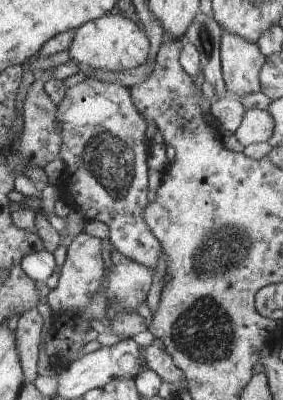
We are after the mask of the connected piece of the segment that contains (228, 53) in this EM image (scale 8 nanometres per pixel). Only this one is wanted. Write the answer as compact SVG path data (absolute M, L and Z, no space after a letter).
M223 31L221 56L228 95L242 99L261 91L261 71L267 57L258 43Z

